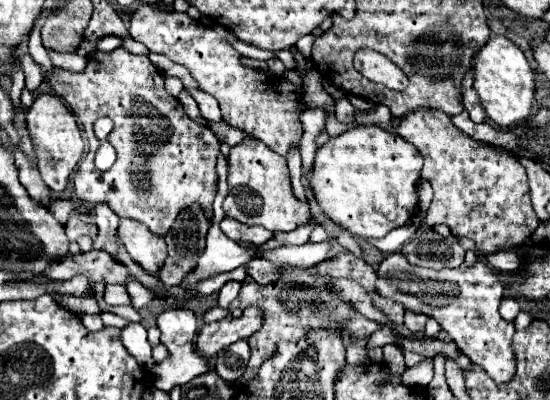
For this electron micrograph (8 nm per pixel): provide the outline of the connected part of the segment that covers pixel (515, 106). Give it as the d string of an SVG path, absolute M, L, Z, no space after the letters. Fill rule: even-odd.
M492 36L480 52L472 58L474 84L472 88L478 92L480 106L486 110L488 120L494 124L508 128L520 120L526 120L532 110L530 102L534 98L534 72L528 66L524 52L504 36Z

